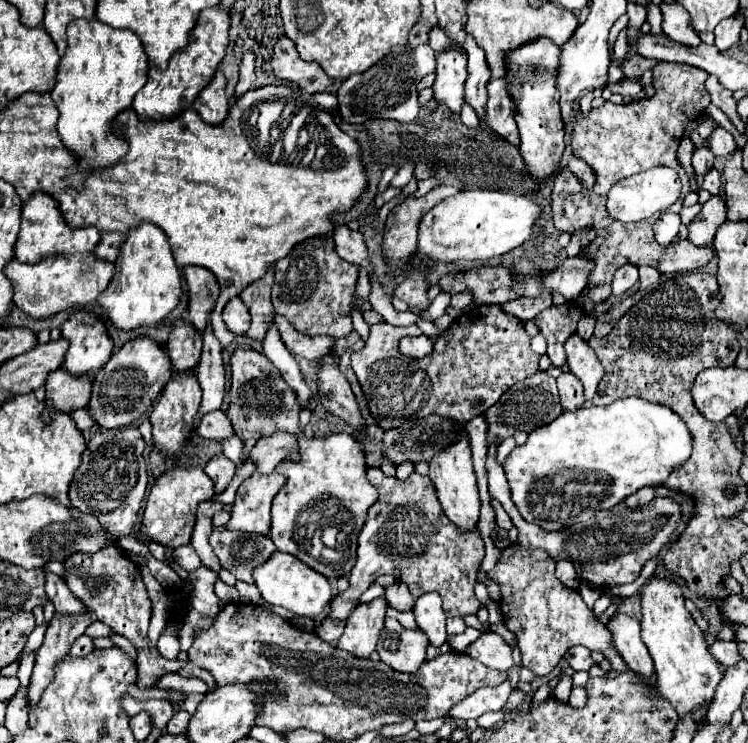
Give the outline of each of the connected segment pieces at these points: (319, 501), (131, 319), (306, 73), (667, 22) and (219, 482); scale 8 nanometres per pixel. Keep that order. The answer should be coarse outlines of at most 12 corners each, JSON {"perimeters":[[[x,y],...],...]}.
{"perimeters":[[[345,432],[299,438],[273,544],[329,580],[355,566],[377,488]],[[165,232],[127,234],[97,302],[119,332],[177,308],[181,274]],[[279,36],[271,68],[309,94],[333,94],[341,80],[301,60],[293,40]],[[661,4],[663,32],[685,46],[699,46],[689,12]],[[225,456],[205,464],[215,492],[223,492],[235,476],[235,464]]]}

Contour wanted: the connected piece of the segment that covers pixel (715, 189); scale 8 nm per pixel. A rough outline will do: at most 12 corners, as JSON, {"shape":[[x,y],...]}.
{"shape":[[715,168],[705,174],[703,188],[721,192],[721,176]]}

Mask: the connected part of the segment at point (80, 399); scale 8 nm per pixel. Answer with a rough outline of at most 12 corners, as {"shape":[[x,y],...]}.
{"shape":[[63,368],[45,382],[55,412],[85,408],[91,380],[73,378]]}

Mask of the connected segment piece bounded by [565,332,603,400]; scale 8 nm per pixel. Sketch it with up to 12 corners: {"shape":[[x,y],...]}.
{"shape":[[577,332],[567,338],[569,370],[595,396],[603,366]]}

